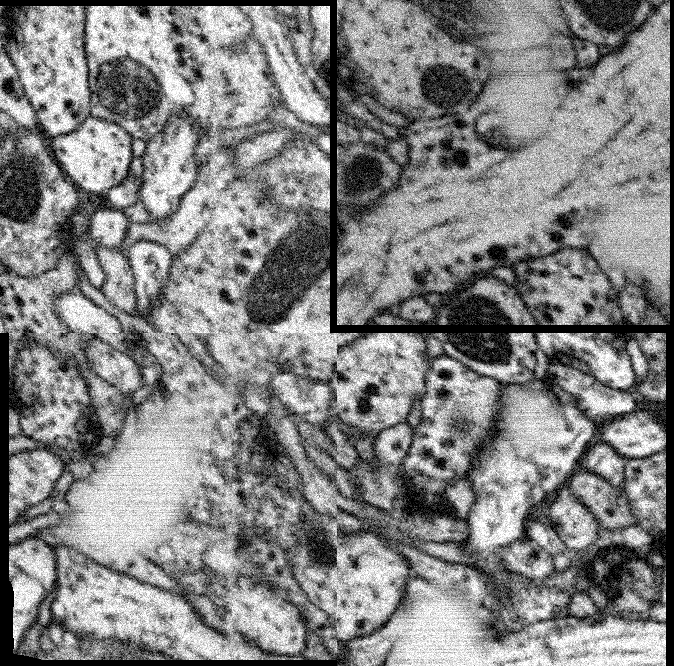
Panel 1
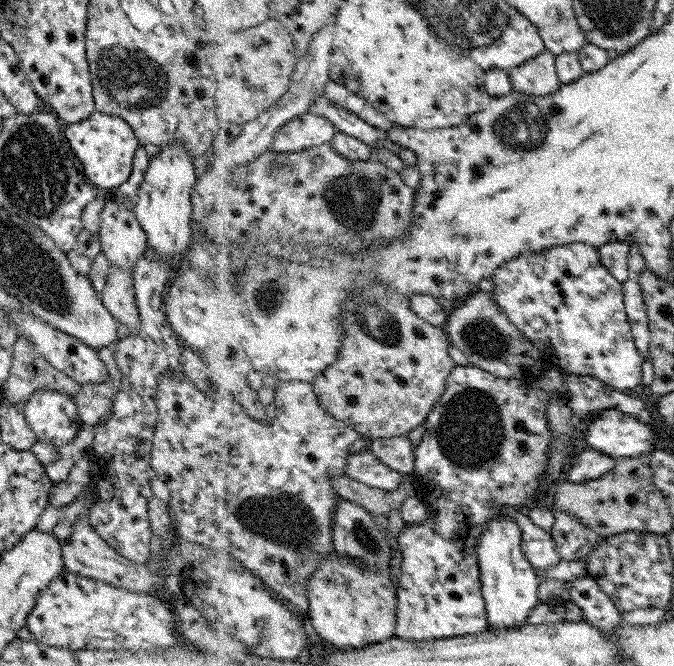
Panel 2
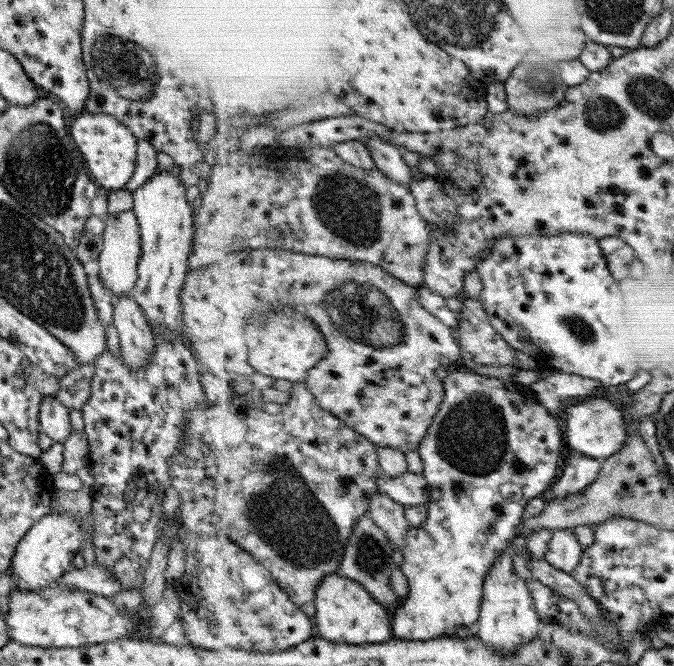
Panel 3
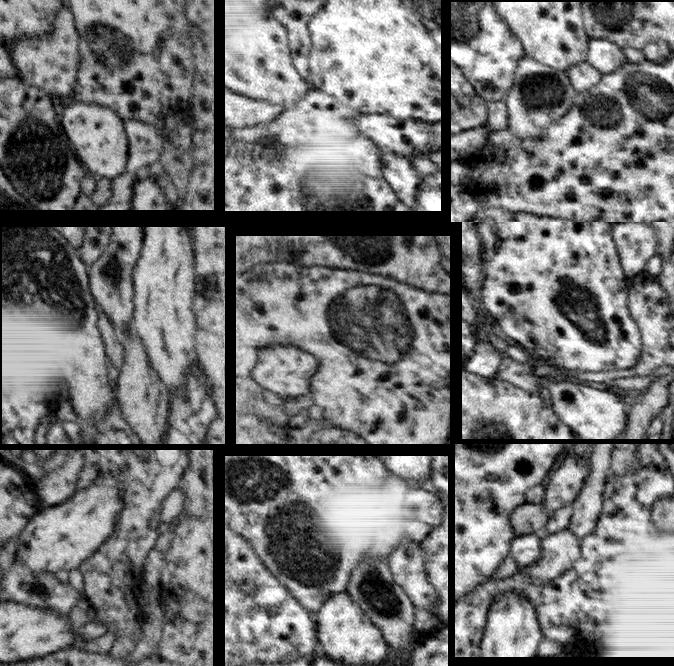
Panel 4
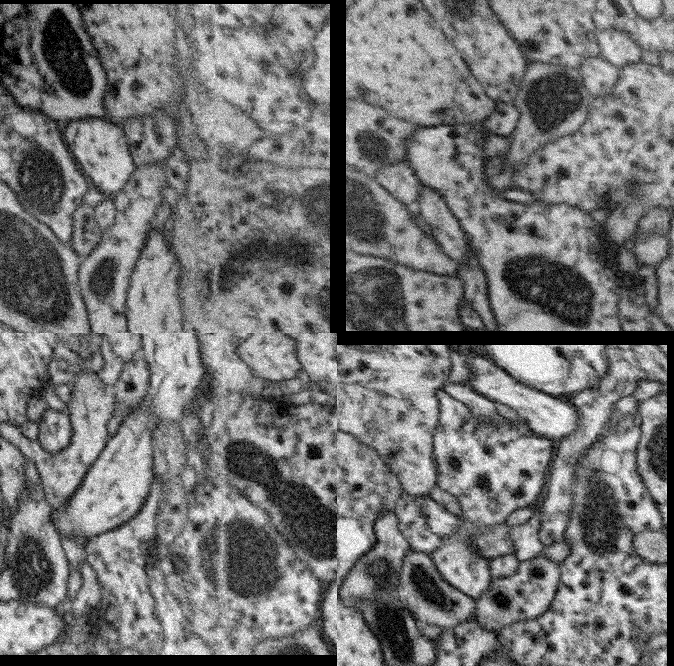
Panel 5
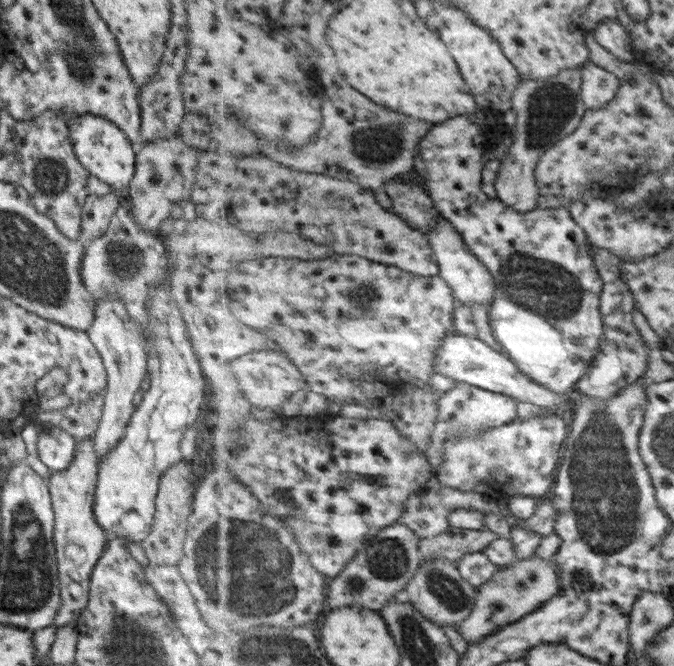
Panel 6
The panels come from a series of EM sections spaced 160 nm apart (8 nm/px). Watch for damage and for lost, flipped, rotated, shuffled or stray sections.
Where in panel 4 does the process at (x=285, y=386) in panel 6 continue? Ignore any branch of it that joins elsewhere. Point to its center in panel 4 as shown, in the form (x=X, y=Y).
(x=285, y=369)

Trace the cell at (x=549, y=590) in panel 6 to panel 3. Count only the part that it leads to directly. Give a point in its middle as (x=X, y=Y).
(x=566, y=552)

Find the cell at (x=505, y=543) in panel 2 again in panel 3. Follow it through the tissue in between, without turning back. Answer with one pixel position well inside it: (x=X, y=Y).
(x=510, y=617)

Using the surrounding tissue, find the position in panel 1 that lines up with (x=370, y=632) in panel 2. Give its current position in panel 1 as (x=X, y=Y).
(x=361, y=631)

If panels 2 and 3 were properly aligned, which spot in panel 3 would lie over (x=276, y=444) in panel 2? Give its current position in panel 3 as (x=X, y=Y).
(x=276, y=444)

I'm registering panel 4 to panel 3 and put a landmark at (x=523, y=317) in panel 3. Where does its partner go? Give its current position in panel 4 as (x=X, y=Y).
(x=536, y=311)

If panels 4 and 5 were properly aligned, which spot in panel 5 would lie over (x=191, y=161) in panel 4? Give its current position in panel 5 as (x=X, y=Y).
(x=194, y=177)

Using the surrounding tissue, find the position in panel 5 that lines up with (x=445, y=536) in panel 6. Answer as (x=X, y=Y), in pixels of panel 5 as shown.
(x=438, y=548)

